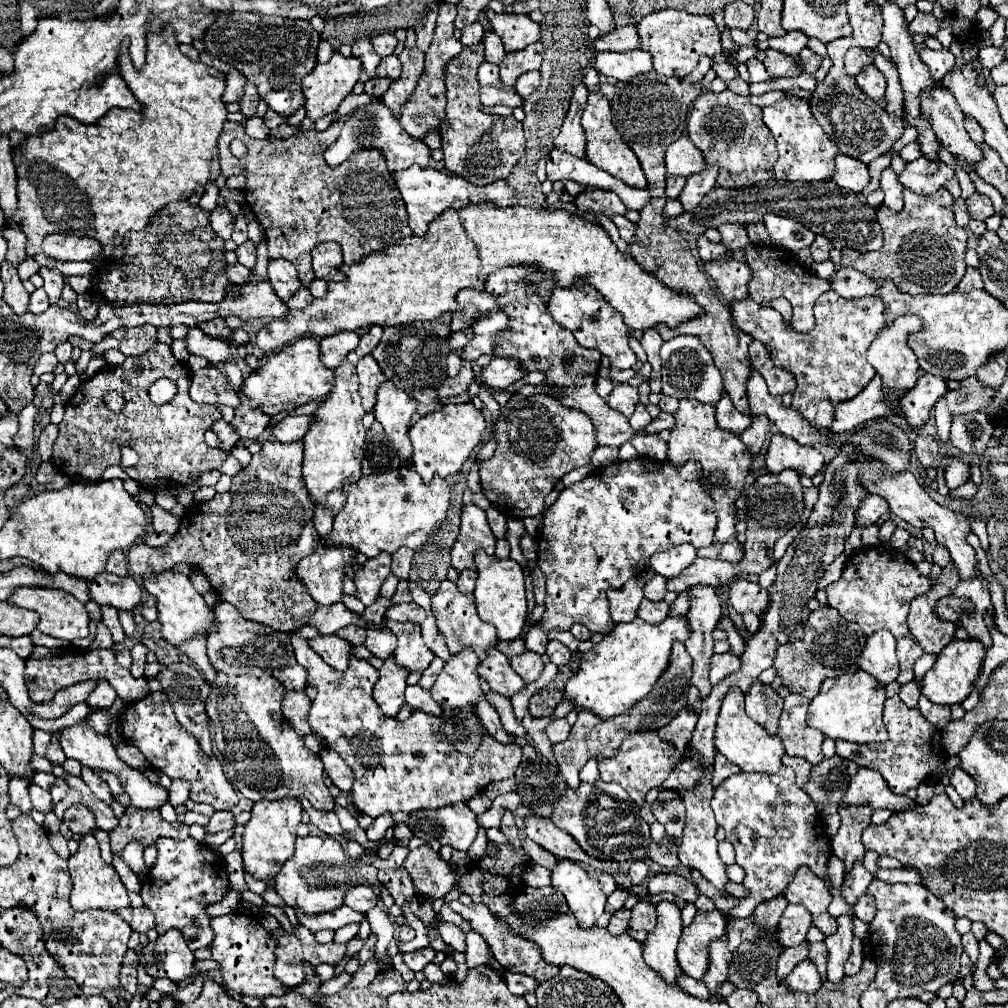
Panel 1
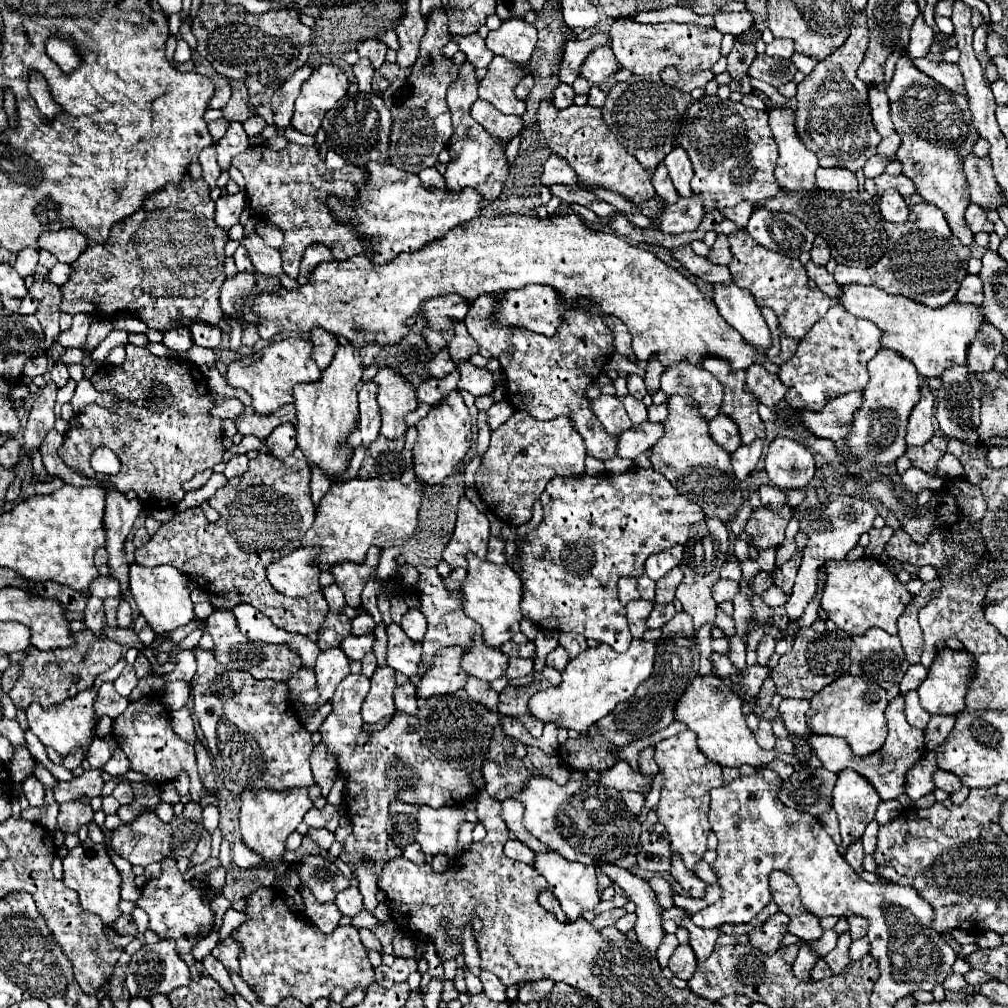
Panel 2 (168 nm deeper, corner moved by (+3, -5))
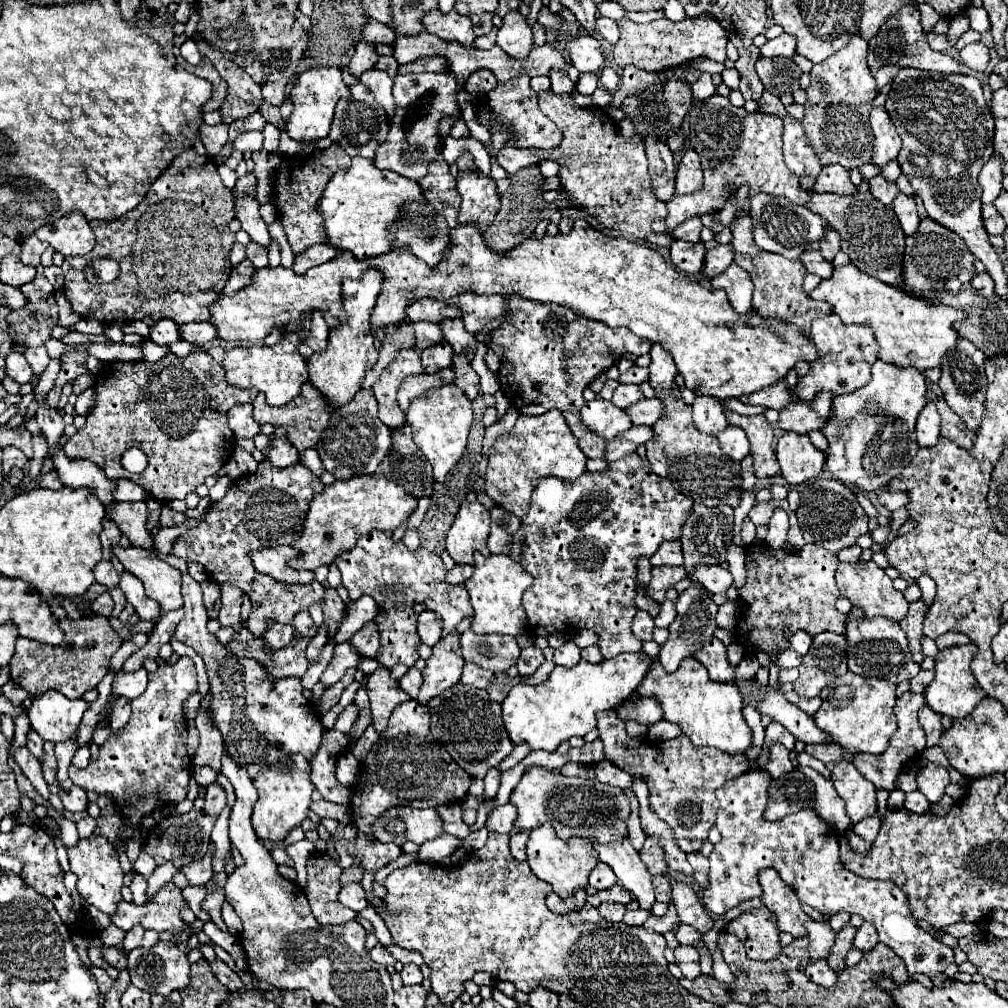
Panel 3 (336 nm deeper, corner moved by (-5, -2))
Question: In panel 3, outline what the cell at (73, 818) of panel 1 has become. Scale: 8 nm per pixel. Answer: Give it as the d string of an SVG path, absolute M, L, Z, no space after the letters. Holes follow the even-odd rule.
M67 780L67 782L61 784L59 796L63 800L65 810L69 810L69 812L85 812L87 810L87 804L89 804L87 794L83 790L79 790L77 786L73 786L71 780Z

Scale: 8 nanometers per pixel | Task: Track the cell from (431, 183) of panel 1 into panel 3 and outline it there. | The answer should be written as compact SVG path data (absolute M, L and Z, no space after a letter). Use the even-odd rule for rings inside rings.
M353 158L347 172L337 172L329 180L319 200L319 212L325 218L329 244L341 250L349 250L365 262L391 250L391 224L401 218L401 210L411 202L427 204L427 198L417 180L403 178L391 170L381 170L367 158Z

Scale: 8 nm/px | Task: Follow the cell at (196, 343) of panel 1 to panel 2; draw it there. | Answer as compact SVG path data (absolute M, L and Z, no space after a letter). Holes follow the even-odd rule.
M175 327L171 331L165 331L163 333L163 345L167 349L173 349L173 351L191 349L193 341L191 341L191 335L189 335L189 329L187 327Z

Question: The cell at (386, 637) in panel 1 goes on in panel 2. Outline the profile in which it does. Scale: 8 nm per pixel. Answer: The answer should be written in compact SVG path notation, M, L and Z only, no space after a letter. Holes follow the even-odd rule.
M347 635L339 647L343 649L343 653L347 653L349 661L361 661L365 657L365 653L373 649L373 641L375 641L373 635L363 635L363 637Z

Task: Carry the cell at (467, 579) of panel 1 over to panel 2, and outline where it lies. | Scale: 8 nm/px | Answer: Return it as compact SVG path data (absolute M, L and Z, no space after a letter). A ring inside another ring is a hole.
M459 567L459 569L453 569L453 571L449 573L449 577L445 577L445 585L447 585L447 589L449 589L449 591L461 589L465 575L467 575L465 569L461 569L461 567Z

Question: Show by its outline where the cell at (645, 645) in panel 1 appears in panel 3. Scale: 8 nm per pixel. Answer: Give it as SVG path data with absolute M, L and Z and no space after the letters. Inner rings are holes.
M641 650L635 654L619 654L617 658L601 660L597 664L581 660L573 668L555 666L543 684L513 686L503 700L503 720L511 742L519 744L525 740L533 750L553 752L571 736L585 736L597 726L597 712L613 710L635 694L637 686L651 670L651 664L653 658Z

